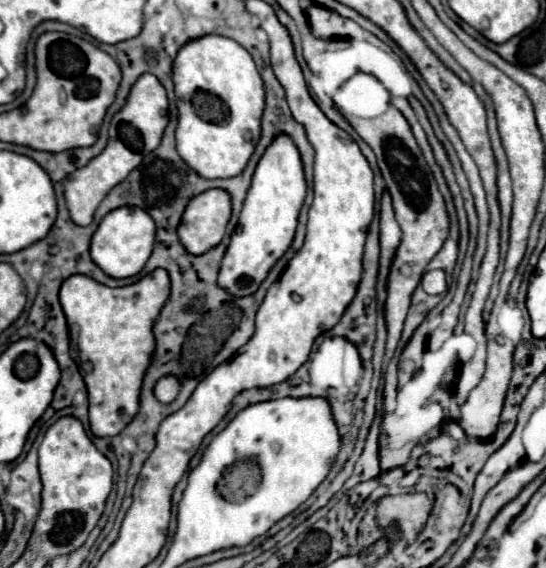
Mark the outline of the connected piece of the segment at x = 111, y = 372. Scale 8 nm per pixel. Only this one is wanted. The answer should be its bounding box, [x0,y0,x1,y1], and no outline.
[59,269,171,437]

